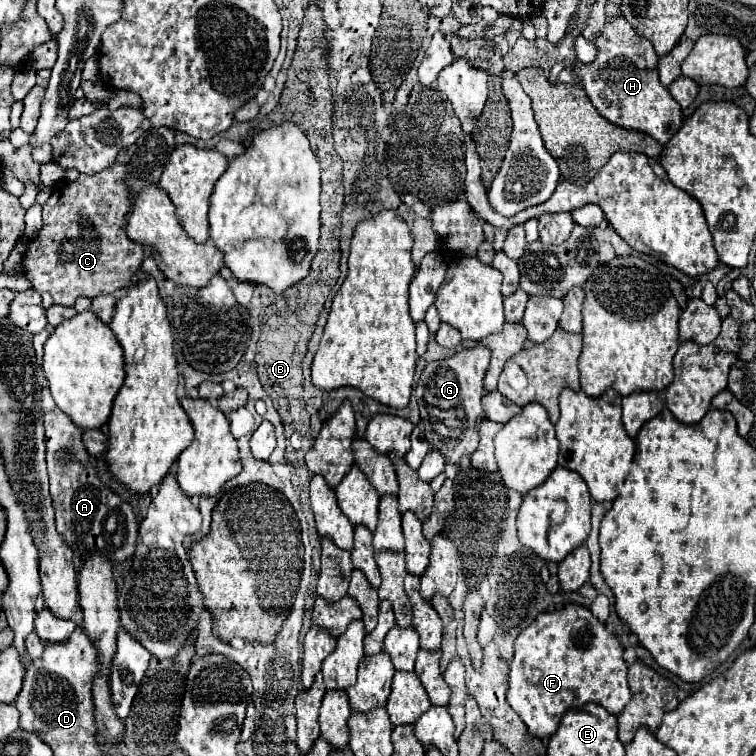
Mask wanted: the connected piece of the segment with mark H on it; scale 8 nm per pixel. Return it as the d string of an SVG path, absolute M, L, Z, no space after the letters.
M620 13L612 19L606 19L604 29L592 43L598 49L596 59L592 63L576 61L572 73L598 113L618 127L644 131L656 141L666 143L682 127L684 117L680 105L674 103L668 89L660 85L658 55L654 53L650 41L636 35L634 27Z

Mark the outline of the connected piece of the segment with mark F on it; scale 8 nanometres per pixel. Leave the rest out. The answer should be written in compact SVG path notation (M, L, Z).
M566 605L560 611L540 613L514 643L506 699L524 721L530 735L540 739L550 737L558 729L566 709L582 707L588 701L618 715L632 697L622 653L624 649L618 637L586 607Z

